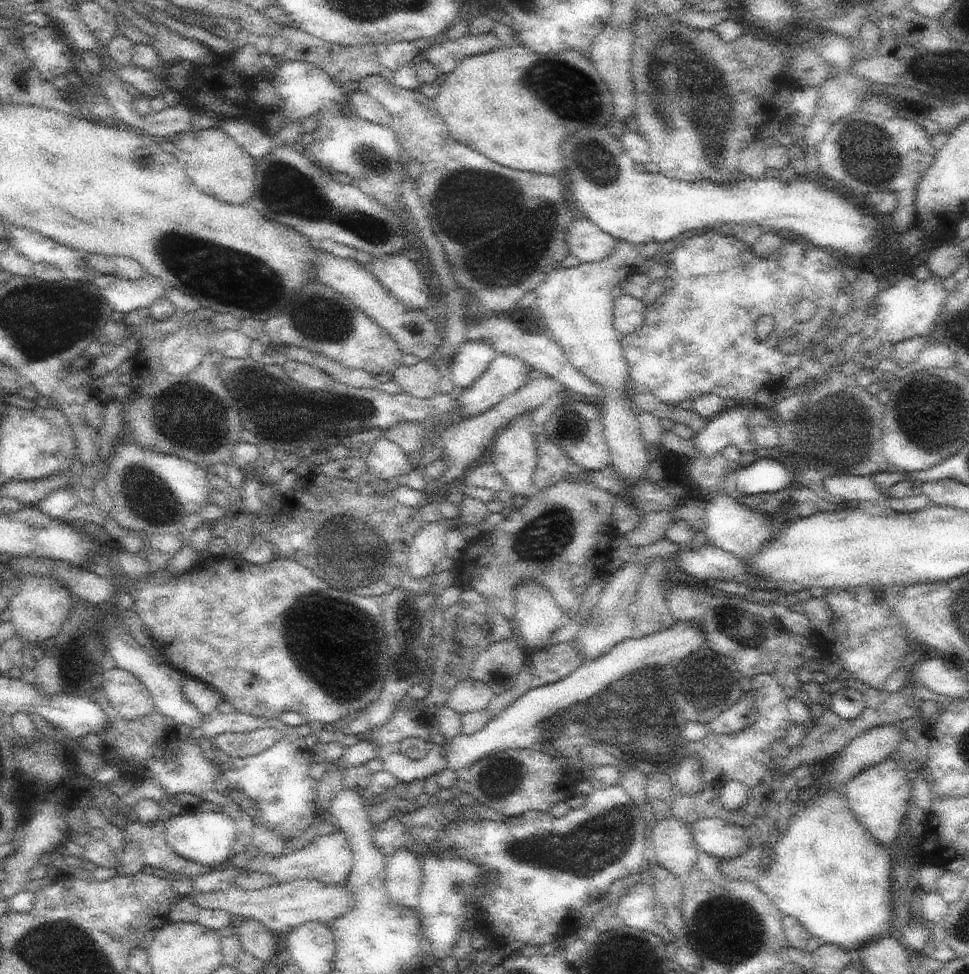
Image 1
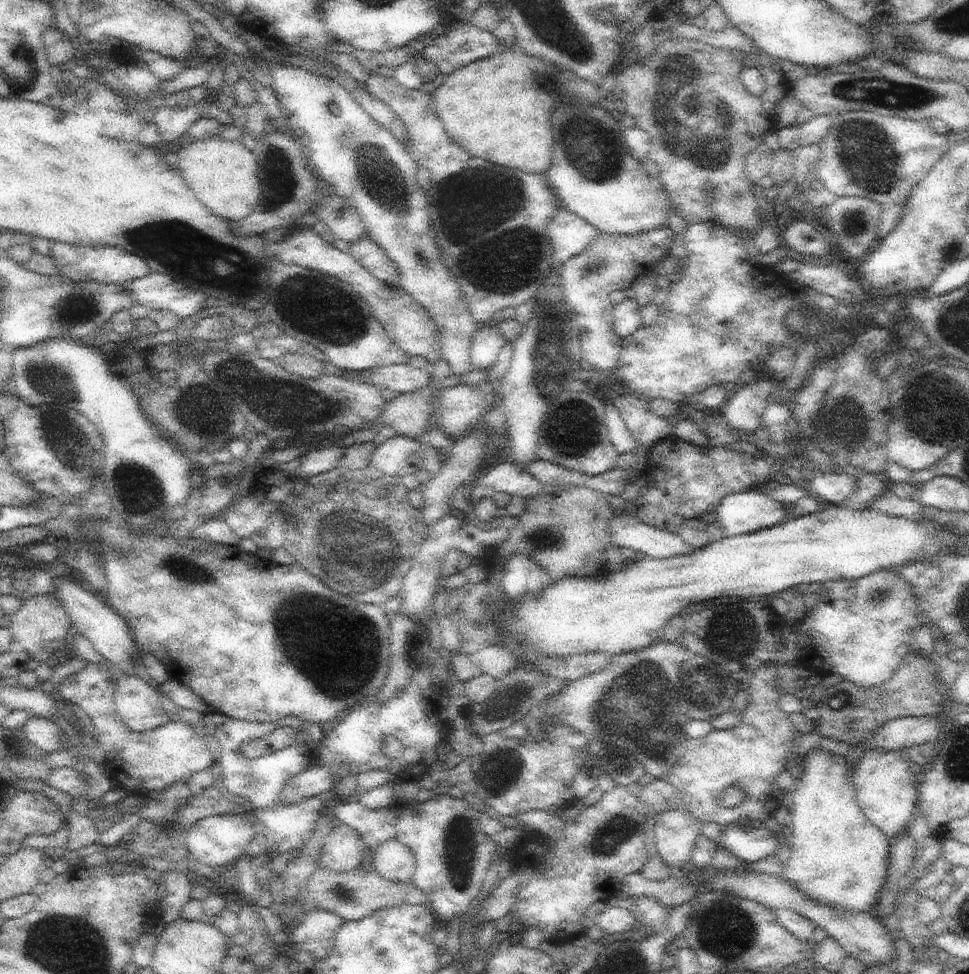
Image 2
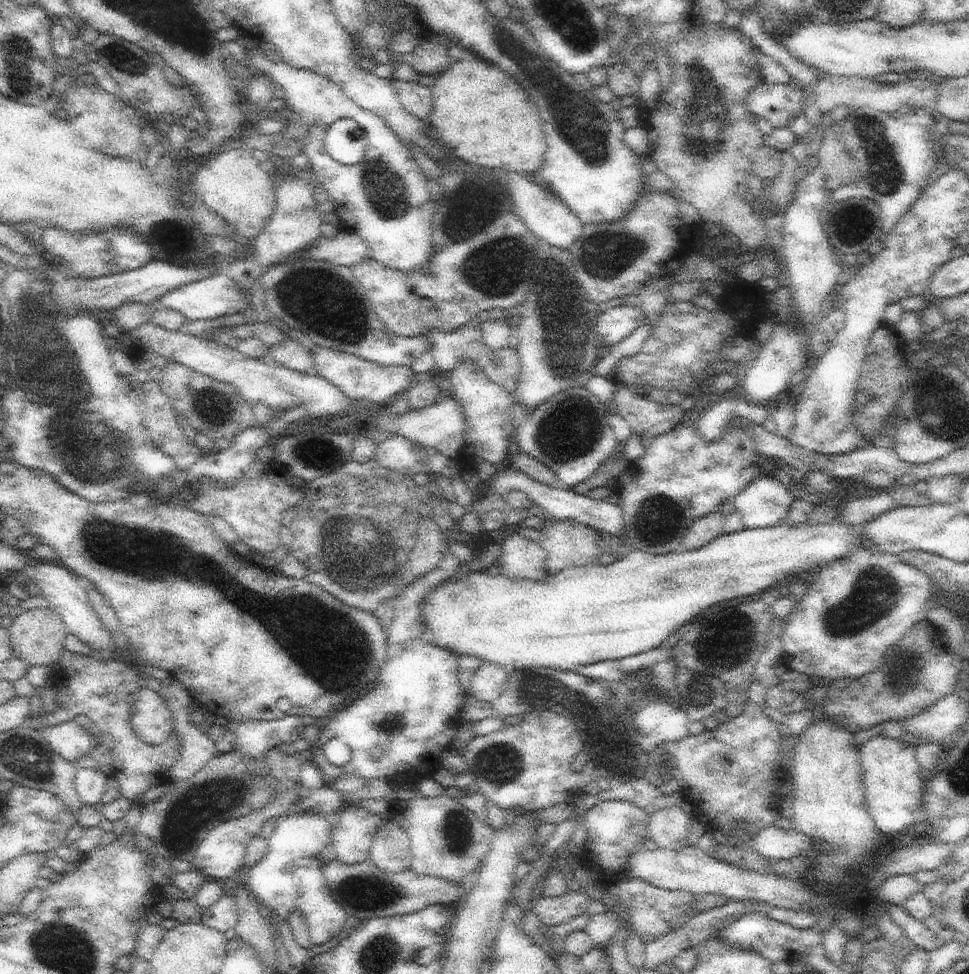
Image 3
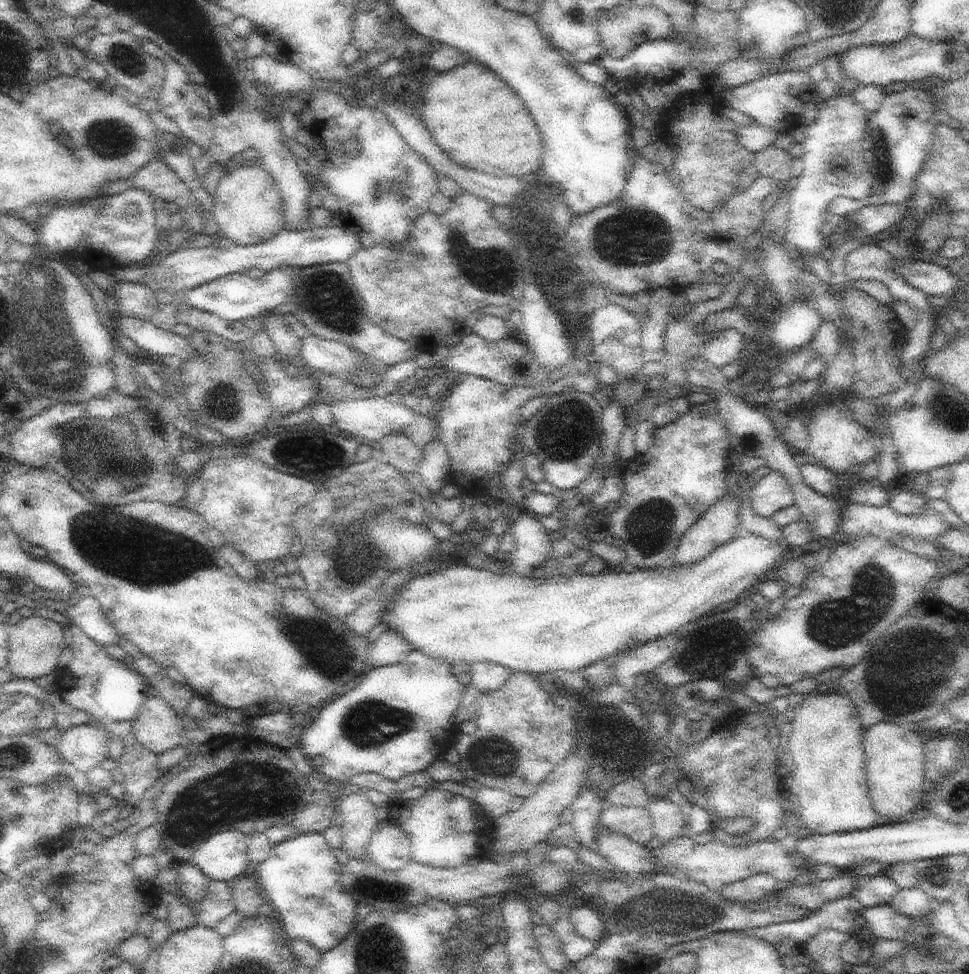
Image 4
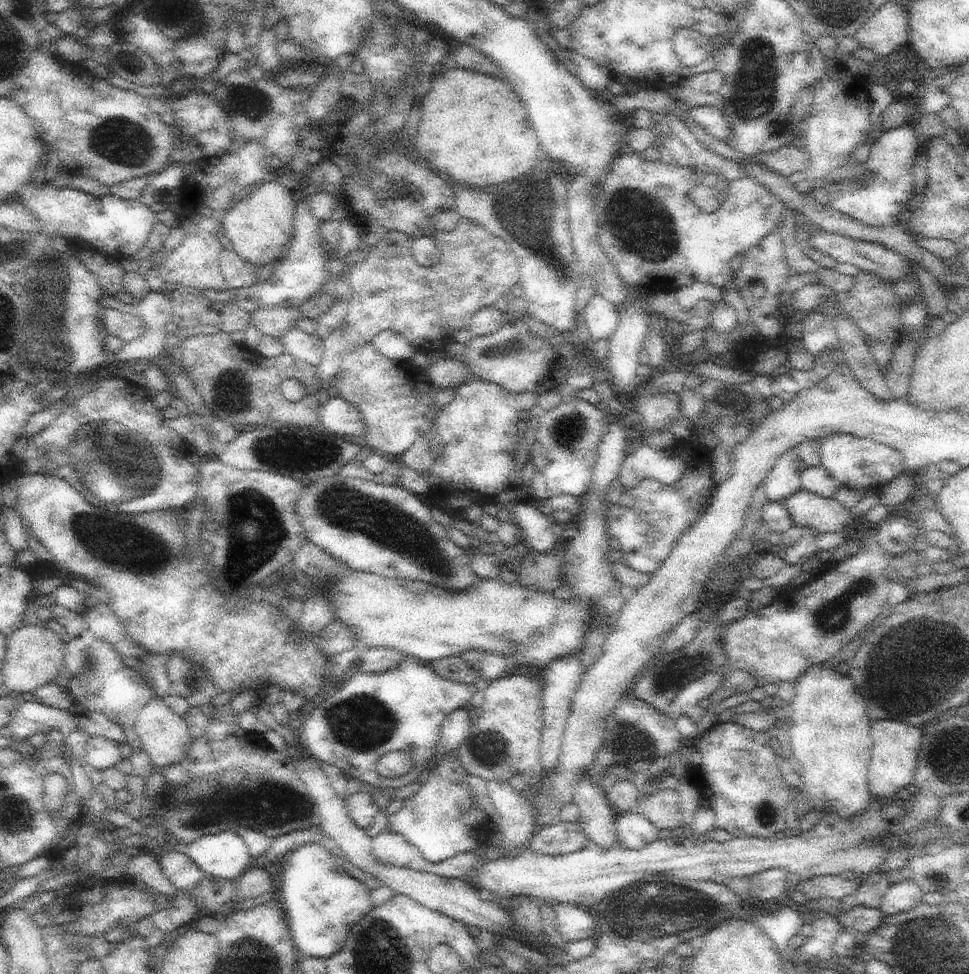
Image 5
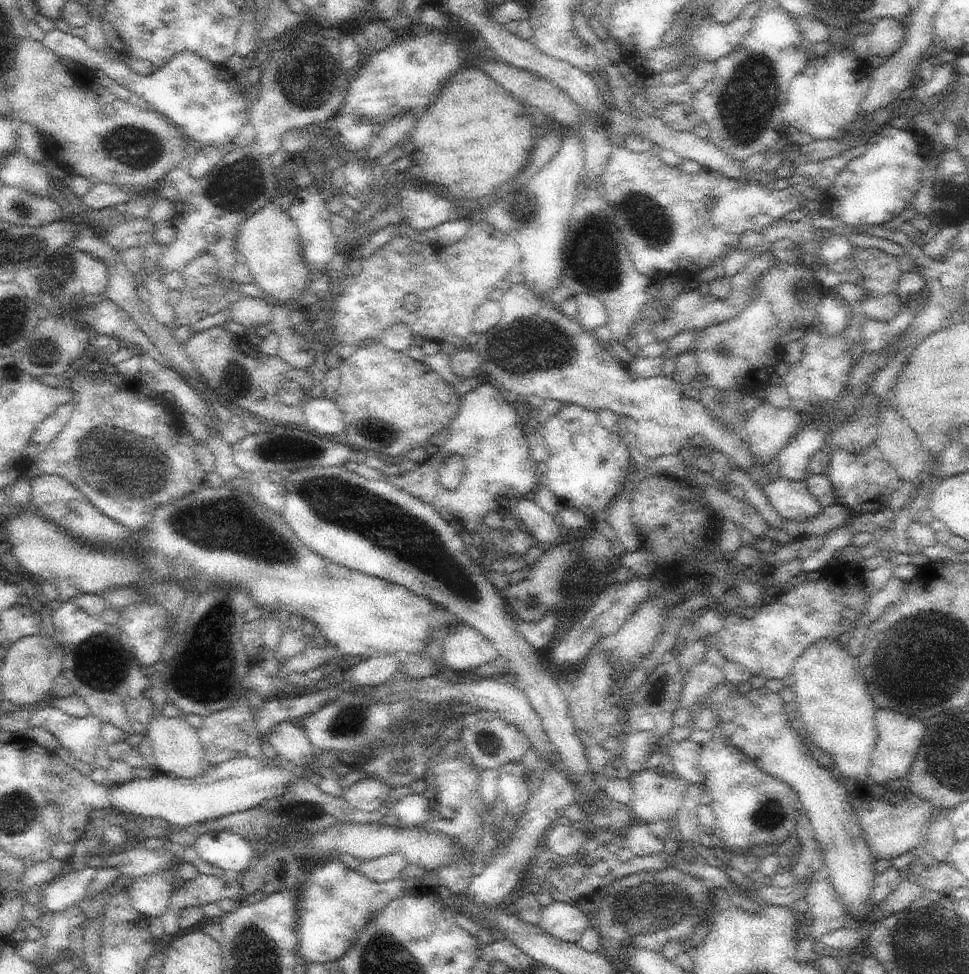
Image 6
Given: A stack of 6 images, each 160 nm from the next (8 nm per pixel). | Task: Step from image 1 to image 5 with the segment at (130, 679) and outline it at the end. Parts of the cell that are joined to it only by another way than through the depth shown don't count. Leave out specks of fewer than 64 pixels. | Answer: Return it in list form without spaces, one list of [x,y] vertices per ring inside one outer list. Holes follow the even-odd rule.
[[[156,696],[152,698],[138,715],[136,732],[144,748],[148,751],[153,764],[161,770],[170,765],[183,763],[184,759],[188,758],[188,751],[193,745],[193,738],[185,720],[177,713],[174,713],[162,699]]]

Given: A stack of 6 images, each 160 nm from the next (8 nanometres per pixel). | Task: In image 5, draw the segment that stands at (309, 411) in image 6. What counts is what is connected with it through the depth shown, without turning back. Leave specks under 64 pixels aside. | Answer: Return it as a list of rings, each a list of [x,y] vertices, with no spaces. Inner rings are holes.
[[[339,396],[330,397],[320,407],[319,419],[326,432],[360,442],[363,438],[366,425],[360,410]]]

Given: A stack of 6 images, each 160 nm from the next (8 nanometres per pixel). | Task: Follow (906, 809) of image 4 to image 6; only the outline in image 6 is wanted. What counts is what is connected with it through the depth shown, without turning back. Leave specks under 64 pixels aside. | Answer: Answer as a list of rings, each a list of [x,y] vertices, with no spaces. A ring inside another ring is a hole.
[[[889,708],[877,710],[876,726],[879,737],[871,758],[869,775],[879,785],[882,785],[890,780],[900,780],[910,772],[918,748],[922,744],[922,738],[926,734],[926,726],[916,716],[906,716]]]

